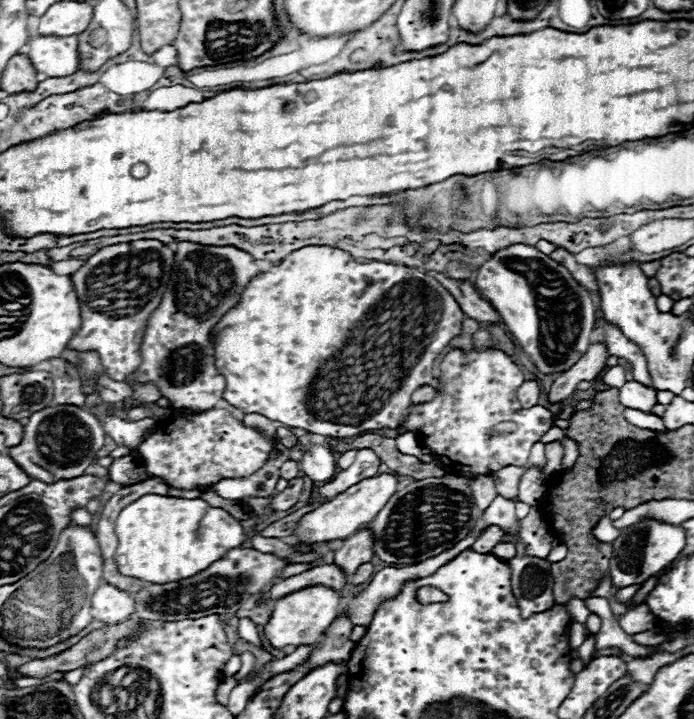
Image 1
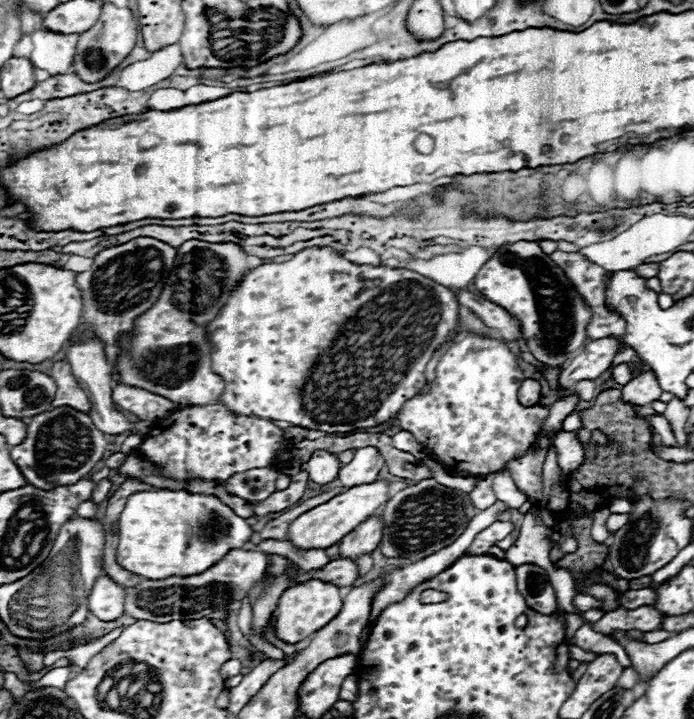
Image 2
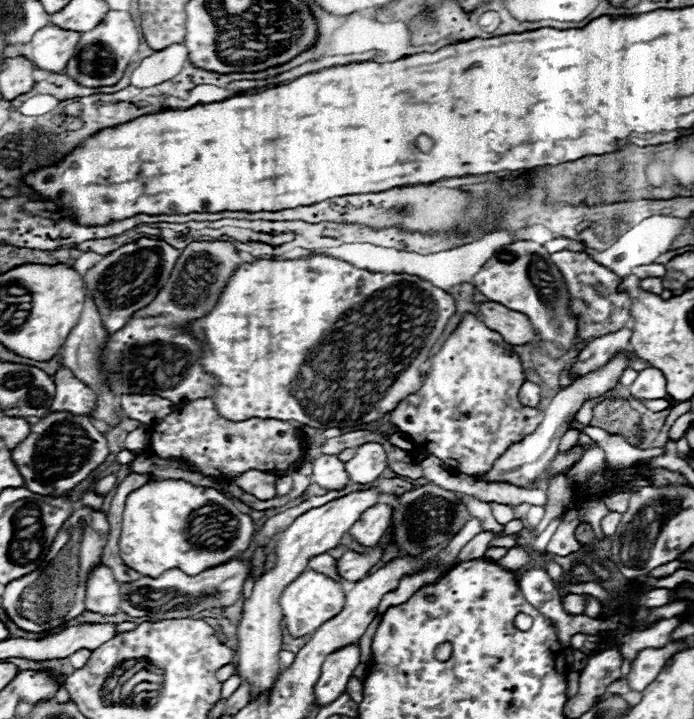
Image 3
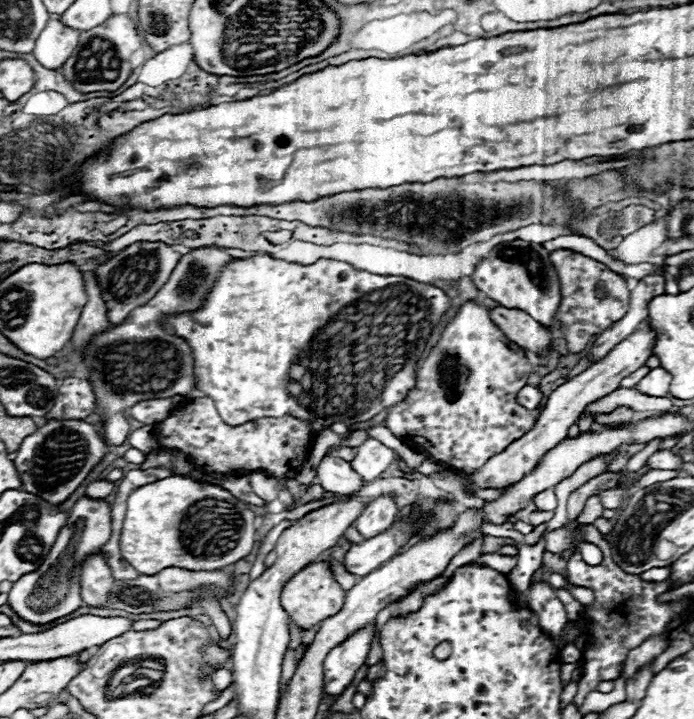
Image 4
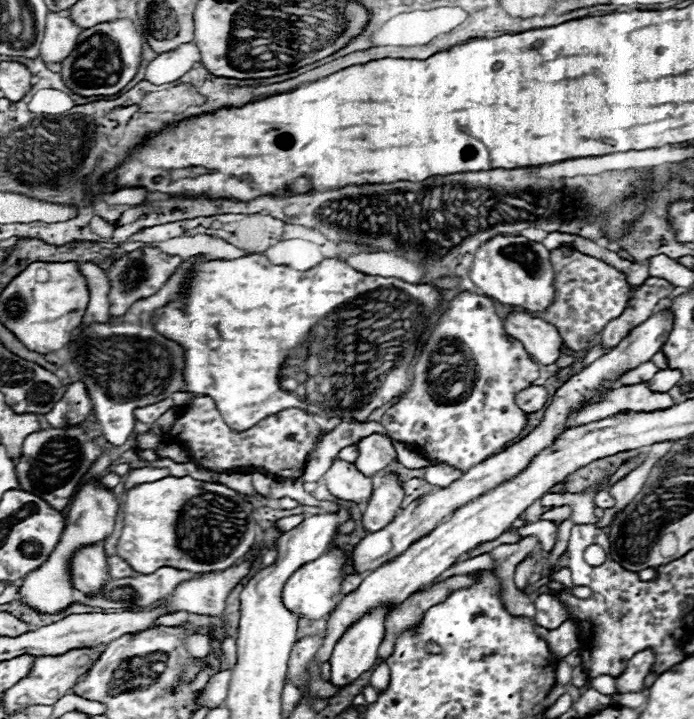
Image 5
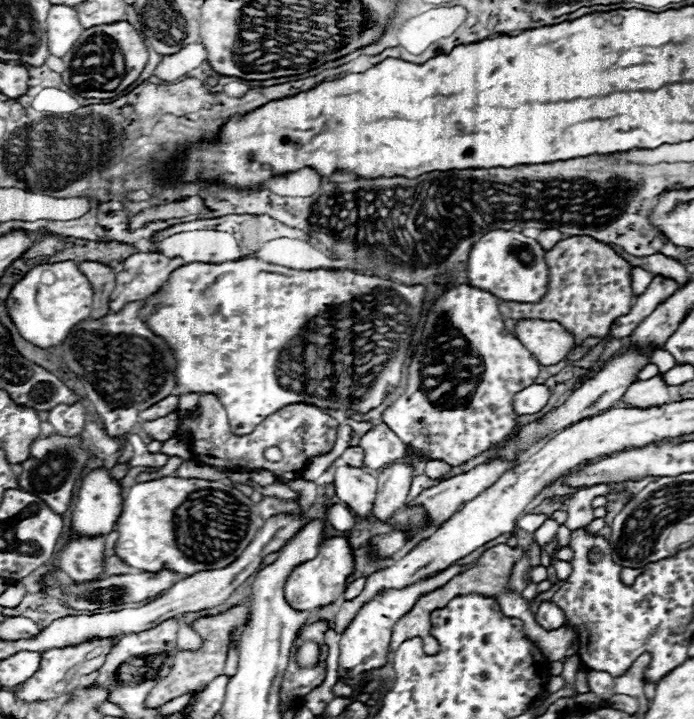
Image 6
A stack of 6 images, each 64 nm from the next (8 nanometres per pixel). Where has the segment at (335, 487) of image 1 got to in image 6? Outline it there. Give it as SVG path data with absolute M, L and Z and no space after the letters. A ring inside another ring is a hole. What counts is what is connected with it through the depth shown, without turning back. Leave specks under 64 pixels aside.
M382 420L362 436L360 448L364 450L364 464L372 472L410 454L408 444L404 444Z

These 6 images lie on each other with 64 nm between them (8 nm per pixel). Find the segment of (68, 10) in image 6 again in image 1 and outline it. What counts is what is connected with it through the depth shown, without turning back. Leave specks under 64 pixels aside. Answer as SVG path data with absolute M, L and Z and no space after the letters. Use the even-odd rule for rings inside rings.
M32 36L18 53L26 54L34 68L50 78L78 70L78 36Z

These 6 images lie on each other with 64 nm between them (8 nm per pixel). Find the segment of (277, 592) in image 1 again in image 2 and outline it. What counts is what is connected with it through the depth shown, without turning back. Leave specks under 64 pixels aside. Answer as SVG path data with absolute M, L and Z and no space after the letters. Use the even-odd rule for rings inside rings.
M338 558L338 560L332 560L324 570L310 570L306 574L300 574L290 586L294 586L296 582L310 580L310 578L320 578L336 586L352 586L358 578L358 564L352 558Z

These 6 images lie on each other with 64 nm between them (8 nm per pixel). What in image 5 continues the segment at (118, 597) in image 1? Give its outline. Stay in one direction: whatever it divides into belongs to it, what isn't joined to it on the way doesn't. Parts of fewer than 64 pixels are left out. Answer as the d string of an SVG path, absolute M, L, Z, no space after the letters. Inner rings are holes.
M104 542L76 550L70 558L70 574L72 584L86 596L94 596L100 590L100 586L108 584L110 574L106 564Z

